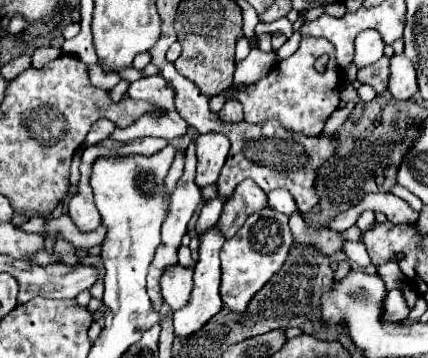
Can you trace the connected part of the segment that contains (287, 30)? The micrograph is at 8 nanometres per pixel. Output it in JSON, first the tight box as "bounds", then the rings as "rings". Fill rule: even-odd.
{"bounds":[255,17,293,38],"rings":[[[286,17],[280,18],[273,22],[273,24],[257,24],[255,26],[255,34],[261,36],[263,32],[281,32],[287,38],[293,35],[293,23],[290,22]]]}

